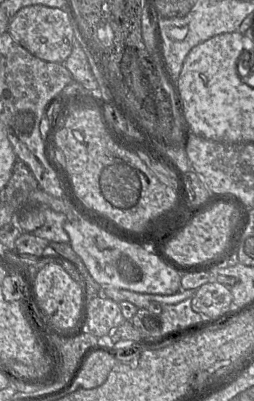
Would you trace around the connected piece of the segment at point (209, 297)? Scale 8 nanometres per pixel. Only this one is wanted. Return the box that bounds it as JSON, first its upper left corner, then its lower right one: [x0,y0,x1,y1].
[192,282,232,317]

